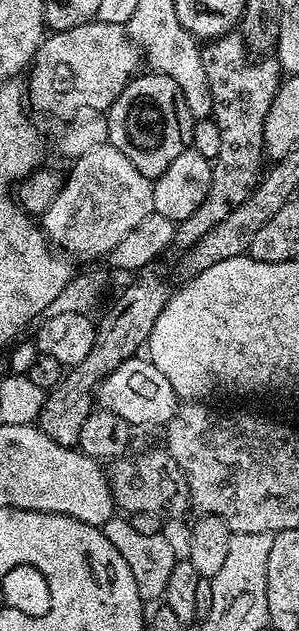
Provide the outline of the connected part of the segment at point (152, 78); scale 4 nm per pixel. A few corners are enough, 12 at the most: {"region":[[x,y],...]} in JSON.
{"region":[[137,74],[106,112],[108,143],[155,181],[192,142],[174,81]]}

